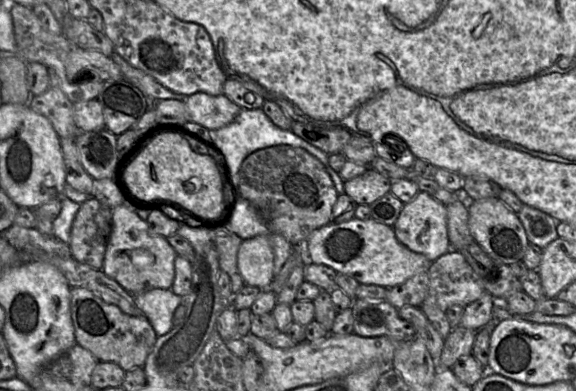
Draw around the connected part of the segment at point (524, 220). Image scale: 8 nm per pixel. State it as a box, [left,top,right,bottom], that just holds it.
[516,203,558,249]

